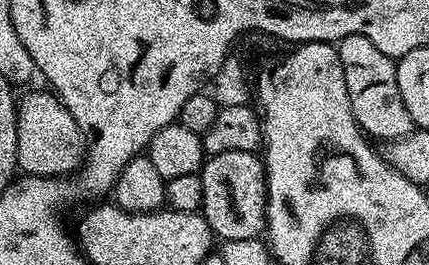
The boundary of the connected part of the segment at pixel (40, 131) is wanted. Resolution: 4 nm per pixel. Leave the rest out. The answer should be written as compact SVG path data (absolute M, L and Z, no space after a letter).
M28 89L28 94L24 98L22 95L17 102L17 167L24 175L32 174L42 178L70 176L85 161L85 139L81 128L77 128L77 120L73 120L58 97L50 89L42 89Z

